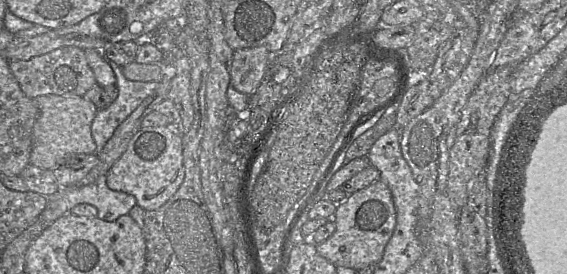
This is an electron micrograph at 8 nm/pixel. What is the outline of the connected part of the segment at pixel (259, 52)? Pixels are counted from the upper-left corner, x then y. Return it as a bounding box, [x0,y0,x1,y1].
[230,47,272,96]

